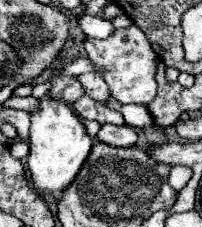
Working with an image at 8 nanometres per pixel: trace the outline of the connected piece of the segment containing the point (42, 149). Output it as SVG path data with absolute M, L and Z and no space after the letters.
M50 95L40 97L38 109L30 111L30 155L28 155L28 169L34 179L34 187L44 193L62 191L68 187L76 173L80 171L82 163L88 157L94 141L88 137L80 117L72 111L72 105L54 99Z

